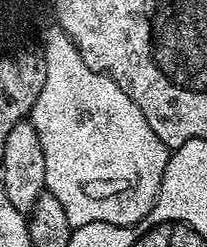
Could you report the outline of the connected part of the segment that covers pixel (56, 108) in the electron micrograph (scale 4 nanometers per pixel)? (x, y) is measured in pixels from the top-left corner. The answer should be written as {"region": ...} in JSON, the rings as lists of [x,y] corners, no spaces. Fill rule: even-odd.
{"region":[[[52,27],[47,33],[47,38],[43,41],[43,50],[41,47],[41,56],[45,63],[45,87],[41,87],[41,95],[37,95],[37,103],[31,108],[29,120],[34,125],[39,138],[41,139],[42,150],[45,151],[45,183],[47,184],[46,192],[51,193],[61,202],[61,207],[65,207],[65,215],[69,215],[69,223],[72,227],[78,227],[85,223],[109,223],[110,225],[136,225],[149,211],[155,206],[157,195],[161,191],[161,179],[165,175],[165,167],[169,150],[161,139],[153,133],[153,127],[145,119],[141,107],[121,91],[121,87],[113,80],[109,79],[103,73],[94,73],[81,59],[79,48],[71,41],[71,36],[64,29]]]}

